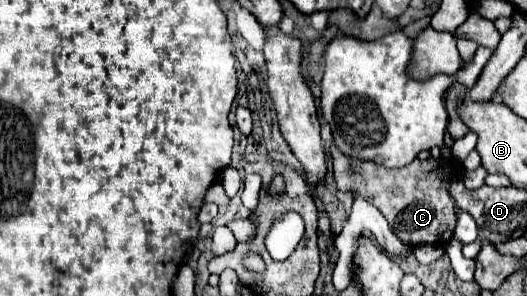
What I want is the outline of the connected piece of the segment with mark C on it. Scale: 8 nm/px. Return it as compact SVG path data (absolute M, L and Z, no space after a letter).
M335 145L331 147L333 155L333 169L335 169L335 183L339 191L351 191L361 195L367 203L377 207L383 217L389 221L393 233L407 243L409 247L417 247L421 243L429 243L435 247L445 247L457 223L455 203L449 195L449 185L453 179L461 179L463 167L455 159L447 161L443 157L419 161L415 159L403 169L387 169L375 161L359 161L345 153L341 153Z

